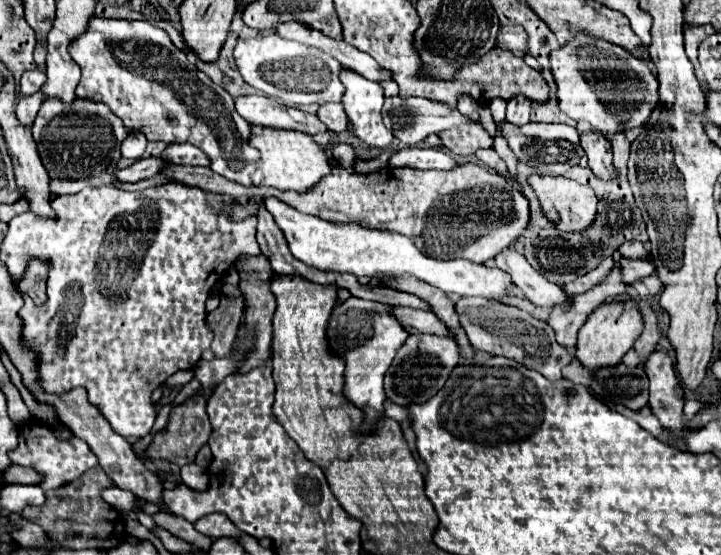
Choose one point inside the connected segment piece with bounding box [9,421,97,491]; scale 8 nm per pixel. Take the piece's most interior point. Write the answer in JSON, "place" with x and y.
{"place":[58,461]}

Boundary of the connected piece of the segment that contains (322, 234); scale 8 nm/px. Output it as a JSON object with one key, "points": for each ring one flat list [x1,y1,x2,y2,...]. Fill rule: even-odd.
{"points":[[275,197,261,199,263,207,273,215,277,227,283,231,283,237,289,245,289,251,295,259,317,267,325,271,349,271,357,277,373,277,373,275,415,275,417,279,423,279,431,283,433,287,443,289,445,293,455,291,459,295,479,295,479,297,499,297,507,295,507,289,513,285,511,277,505,271,499,271,499,267,487,267,477,265,467,259,453,259,453,261,439,261,423,255,411,239,395,233,383,233,383,231,371,231,365,227,353,225,335,225,327,223,323,219,315,219,311,215,303,215,295,211,293,207,287,207,283,201]]}

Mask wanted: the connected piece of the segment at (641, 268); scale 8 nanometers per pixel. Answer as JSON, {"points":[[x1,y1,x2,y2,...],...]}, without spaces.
{"points":[[624,258,623,266,621,266,623,281,629,283,629,285,635,283,637,279,649,277,649,275,653,275,655,272,655,265,652,261,629,260]]}

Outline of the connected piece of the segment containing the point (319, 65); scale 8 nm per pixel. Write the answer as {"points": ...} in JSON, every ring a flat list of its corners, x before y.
{"points":[[275,33,239,41,235,45,233,57,245,83,265,93,267,97,279,99,283,105,321,105,325,101,339,103,345,93,345,87,339,81,339,73,343,67,337,59,315,47,307,47,297,41,287,41]]}

